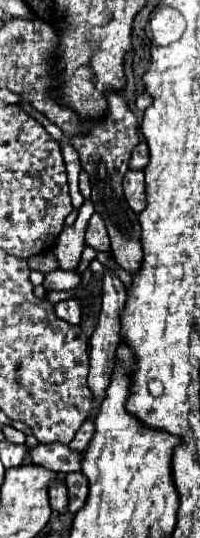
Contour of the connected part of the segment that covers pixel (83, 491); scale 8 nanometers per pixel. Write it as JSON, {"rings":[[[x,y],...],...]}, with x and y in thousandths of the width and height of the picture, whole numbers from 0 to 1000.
{"rings":[[[355,877],[325,885],[325,900],[345,911],[345,948],[375,955],[405,948],[445,922],[445,892],[415,877]]]}

